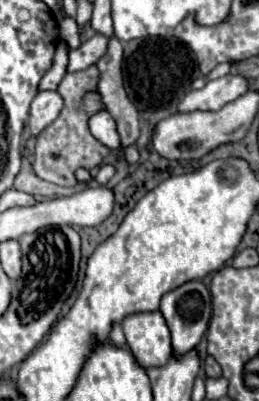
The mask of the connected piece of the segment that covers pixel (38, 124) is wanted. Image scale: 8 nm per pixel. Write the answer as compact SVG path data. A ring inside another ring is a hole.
M40 91L30 107L30 135L38 135L42 129L46 129L62 111L64 101L60 99L58 91Z

